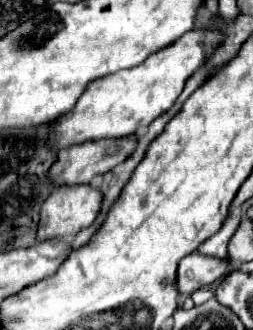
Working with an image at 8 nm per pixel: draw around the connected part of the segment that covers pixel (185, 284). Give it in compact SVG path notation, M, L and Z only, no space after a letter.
M192 252L180 260L178 290L180 290L180 294L192 294L194 290L208 286L214 280L224 278L234 270L236 270L236 266L226 258Z

